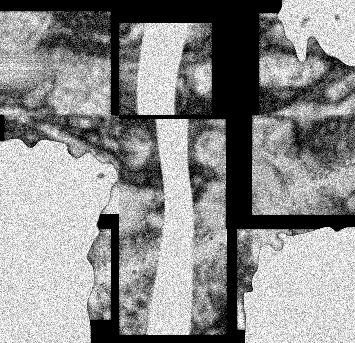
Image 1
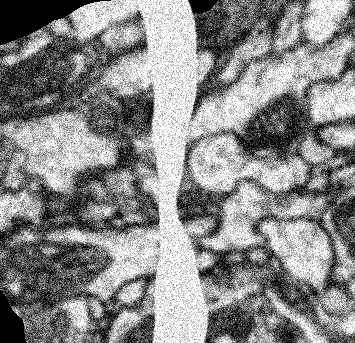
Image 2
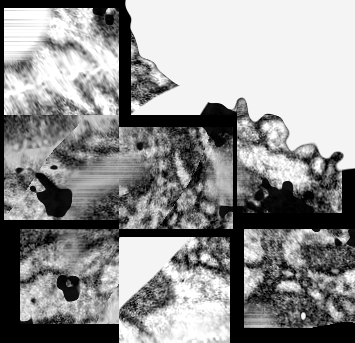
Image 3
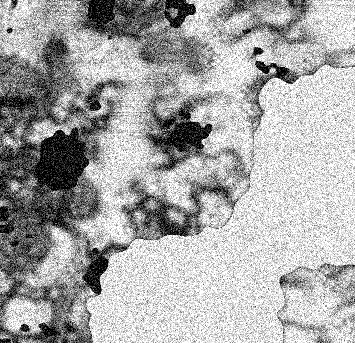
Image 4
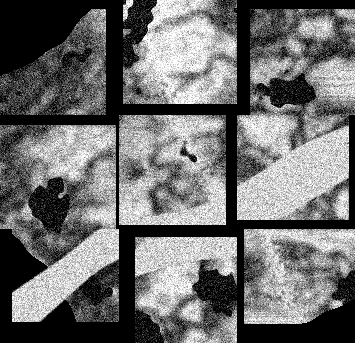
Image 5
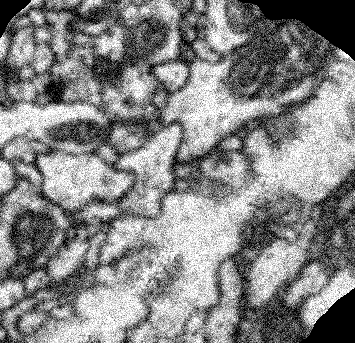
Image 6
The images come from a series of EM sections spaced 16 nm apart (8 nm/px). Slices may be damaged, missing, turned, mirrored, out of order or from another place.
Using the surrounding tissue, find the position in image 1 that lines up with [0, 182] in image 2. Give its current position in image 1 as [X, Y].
[18, 96]

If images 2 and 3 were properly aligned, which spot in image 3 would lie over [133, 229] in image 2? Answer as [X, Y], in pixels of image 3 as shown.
[202, 270]

